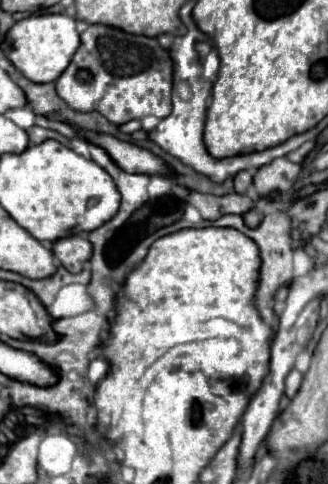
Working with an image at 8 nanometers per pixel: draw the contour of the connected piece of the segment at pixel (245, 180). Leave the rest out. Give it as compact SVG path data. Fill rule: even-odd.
M244 170L242 174L238 174L238 178L234 178L234 190L236 190L238 194L246 194L248 188L252 186L252 180L254 180L252 170Z

